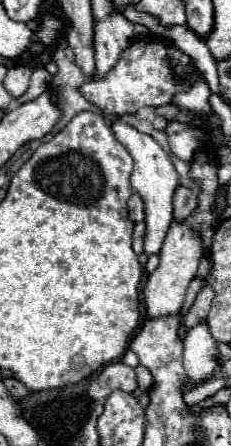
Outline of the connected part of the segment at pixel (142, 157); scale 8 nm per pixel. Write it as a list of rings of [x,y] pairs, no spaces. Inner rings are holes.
[[[115,119],[111,123],[111,131],[115,135],[115,139],[129,151],[129,155],[133,157],[133,173],[131,173],[131,187],[141,195],[143,203],[145,203],[145,223],[147,223],[147,235],[145,235],[145,253],[153,255],[159,253],[163,237],[169,229],[169,223],[173,221],[173,205],[171,205],[171,197],[175,187],[179,185],[179,175],[169,159],[169,155],[161,149],[161,145],[151,137],[145,135],[141,131],[137,131],[135,127],[129,127],[127,123],[121,123],[119,119]]]

